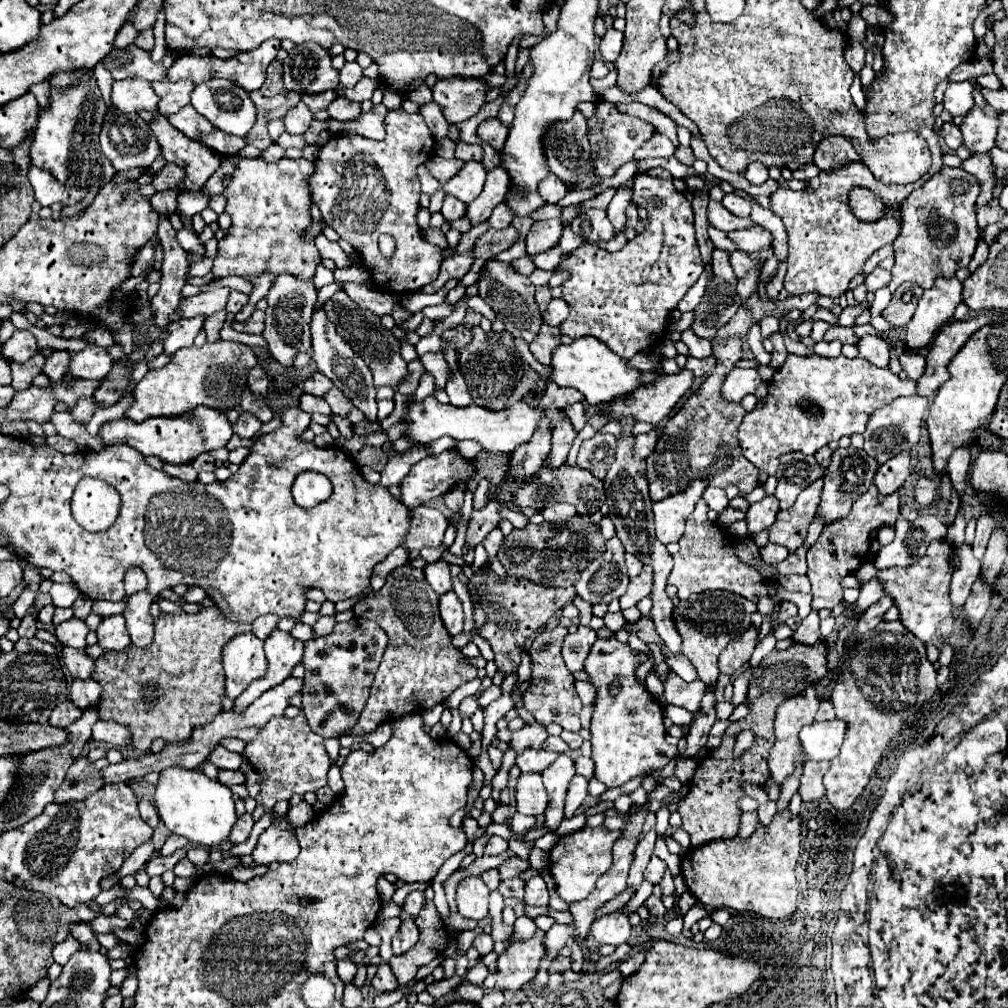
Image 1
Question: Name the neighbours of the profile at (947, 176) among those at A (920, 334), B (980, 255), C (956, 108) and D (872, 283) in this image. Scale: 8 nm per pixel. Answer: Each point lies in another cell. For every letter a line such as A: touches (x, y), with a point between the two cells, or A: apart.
A: touches (939, 277)
B: touches (973, 254)
C: apart
D: touches (890, 279)

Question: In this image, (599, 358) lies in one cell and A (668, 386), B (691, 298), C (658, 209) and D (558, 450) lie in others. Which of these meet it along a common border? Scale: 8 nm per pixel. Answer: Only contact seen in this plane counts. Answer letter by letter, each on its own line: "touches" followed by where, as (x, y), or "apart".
A: touches (625, 395)
B: apart
C: touches (604, 344)
D: apart

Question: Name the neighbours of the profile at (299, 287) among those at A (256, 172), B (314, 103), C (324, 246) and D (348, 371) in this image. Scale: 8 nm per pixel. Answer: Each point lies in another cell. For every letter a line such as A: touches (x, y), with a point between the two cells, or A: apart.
A: touches (288, 272)
B: apart
C: apart
D: touches (310, 330)

